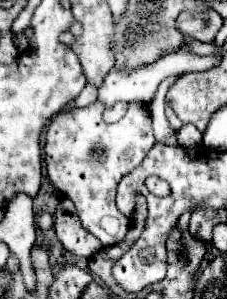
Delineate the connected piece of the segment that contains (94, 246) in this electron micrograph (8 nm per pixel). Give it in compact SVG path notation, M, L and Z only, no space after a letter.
M60 199L56 215L54 215L54 229L56 235L62 243L62 247L78 257L92 257L94 253L98 253L98 249L102 249L102 243L84 231L82 223L78 221L78 215L74 213L72 201L70 199Z

